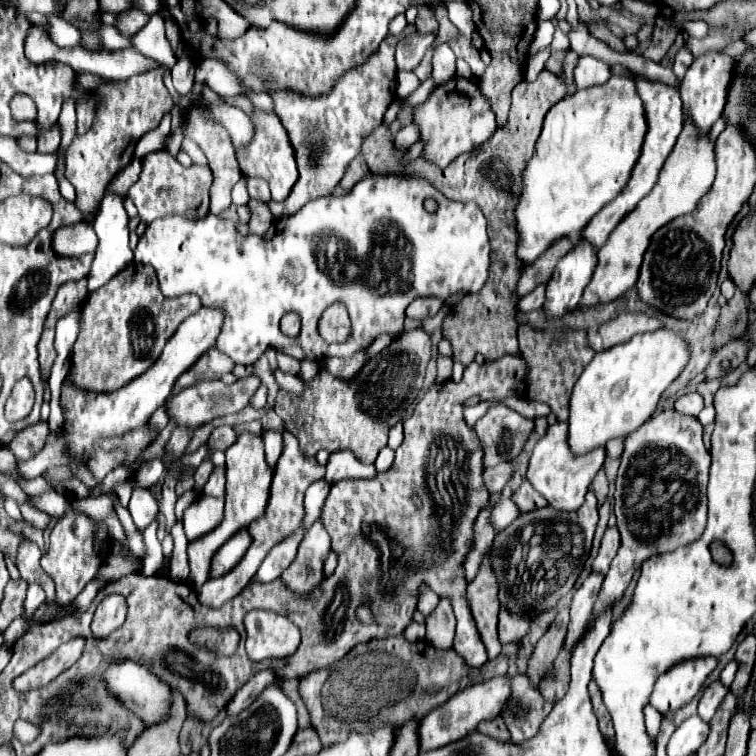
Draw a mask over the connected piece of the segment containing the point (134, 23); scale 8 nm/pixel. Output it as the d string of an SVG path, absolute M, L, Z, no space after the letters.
M131 9L131 11L125 11L125 13L119 13L117 17L117 31L123 35L123 37L131 37L135 31L139 31L145 23L149 21L149 17L137 9Z

